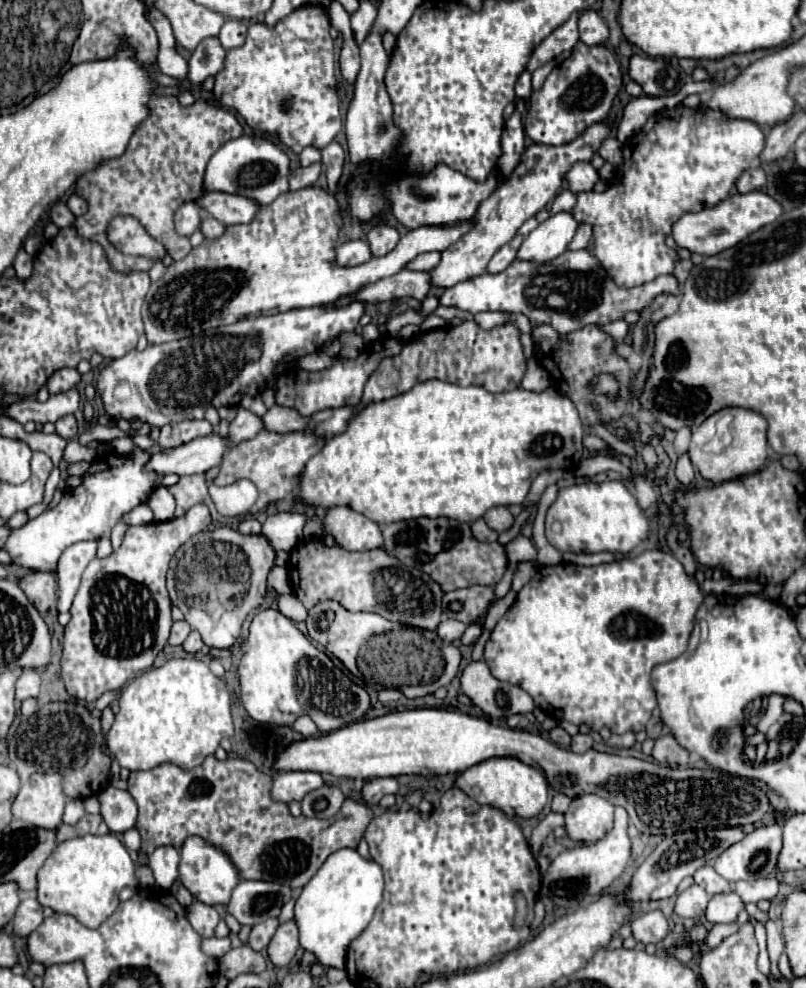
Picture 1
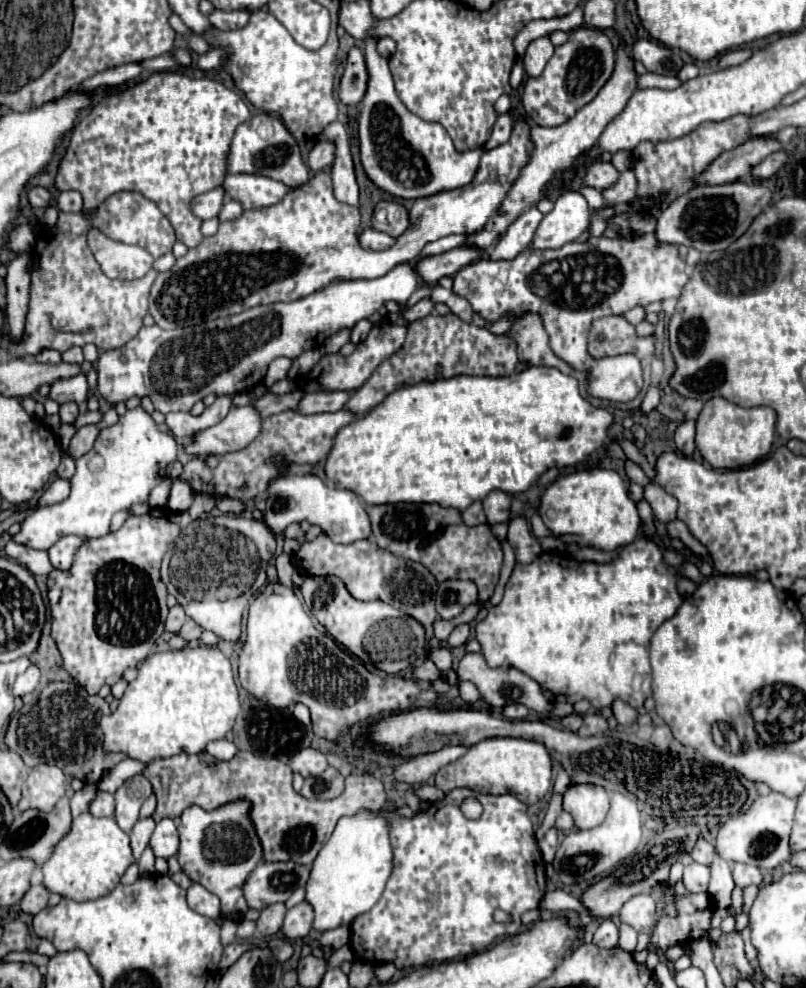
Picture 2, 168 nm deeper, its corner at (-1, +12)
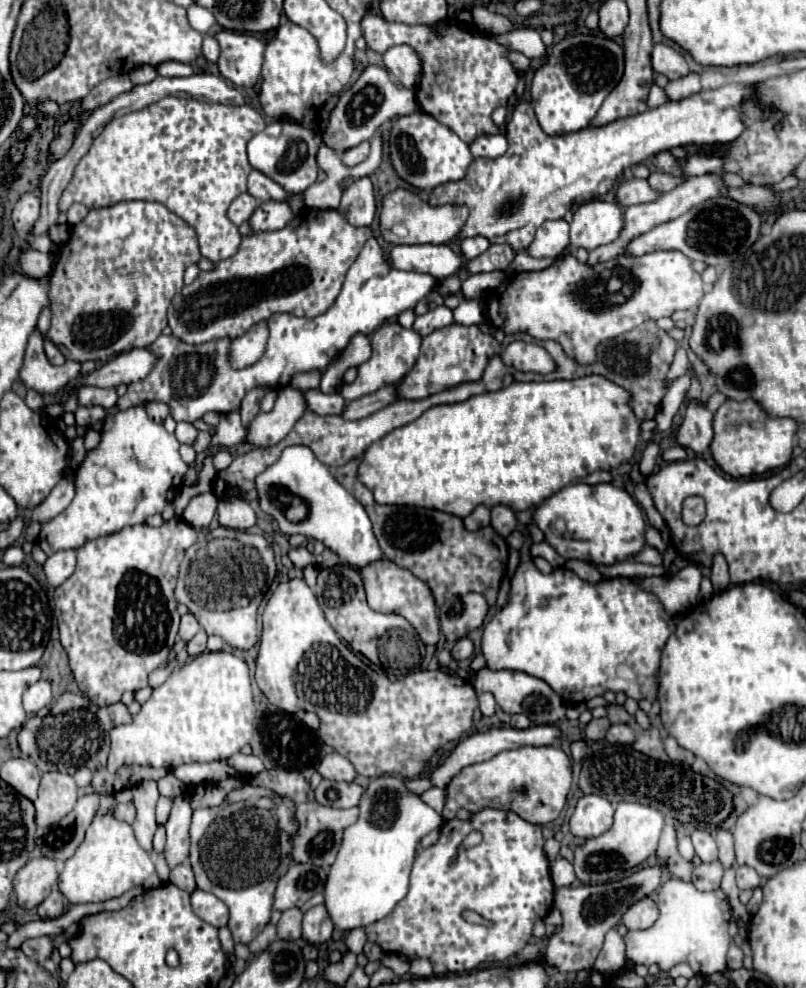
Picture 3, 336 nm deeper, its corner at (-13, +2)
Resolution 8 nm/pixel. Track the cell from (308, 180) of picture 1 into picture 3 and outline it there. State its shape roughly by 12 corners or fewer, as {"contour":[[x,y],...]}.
{"contour":[[370,142],[342,152],[346,166],[356,166],[368,158]]}

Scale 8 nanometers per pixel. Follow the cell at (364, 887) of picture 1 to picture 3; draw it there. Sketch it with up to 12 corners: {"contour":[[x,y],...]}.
{"contour":[[374,778],[330,868],[344,932],[392,912],[442,816]]}

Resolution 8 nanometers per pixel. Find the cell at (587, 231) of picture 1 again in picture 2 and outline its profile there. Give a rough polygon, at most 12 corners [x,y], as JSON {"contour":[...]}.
{"contour":[[622,172],[602,194],[612,204],[634,200],[636,178]]}

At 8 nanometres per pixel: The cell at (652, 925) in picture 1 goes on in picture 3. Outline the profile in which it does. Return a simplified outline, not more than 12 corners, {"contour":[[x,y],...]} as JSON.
{"contour":[[652,898],[638,900],[622,916],[628,930],[646,930],[658,920]]}

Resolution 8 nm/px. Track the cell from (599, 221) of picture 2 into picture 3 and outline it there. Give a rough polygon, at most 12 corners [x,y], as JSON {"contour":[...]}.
{"contour":[[718,174],[694,176],[656,202],[624,208],[624,230],[592,250],[592,268],[632,238],[724,194]]}

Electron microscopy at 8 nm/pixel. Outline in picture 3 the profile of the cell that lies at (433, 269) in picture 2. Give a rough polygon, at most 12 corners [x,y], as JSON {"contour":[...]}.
{"contour":[[492,244],[468,262],[468,272],[506,270],[516,256],[510,244]]}

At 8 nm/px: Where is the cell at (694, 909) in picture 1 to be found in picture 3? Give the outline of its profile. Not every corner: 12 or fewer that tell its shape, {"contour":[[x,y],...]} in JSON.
{"contour":[[718,860],[698,864],[692,884],[698,890],[720,888],[724,868]]}

